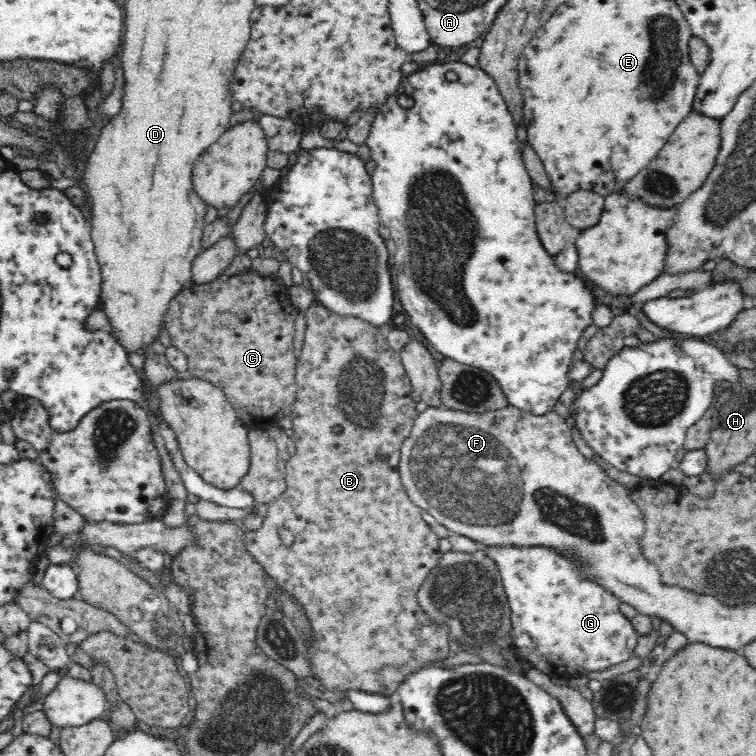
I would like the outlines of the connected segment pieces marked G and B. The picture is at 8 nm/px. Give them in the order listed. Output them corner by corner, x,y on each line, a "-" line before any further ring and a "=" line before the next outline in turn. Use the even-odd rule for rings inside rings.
486,545
481,548
497,566
509,609
508,637
514,644
510,649
520,660
554,681
600,672
632,658
639,636
632,621
620,612
621,599
603,583
591,578
591,574
584,574
574,551
544,545
=
314,304
308,307
304,314
304,339
300,356
295,366
295,383
297,386
293,406
290,408
292,430
294,432
295,452
292,458
285,462
287,486
284,493
267,504
266,517
263,518
258,530
246,530
245,542
248,552
264,566
268,574
278,583
284,595
288,595
289,602
300,607
309,628
310,638
304,638
306,662
309,675
318,682
317,694
332,690
344,692
346,689
361,690
367,693
380,694
395,698
396,690
401,682
410,673
419,668
428,666
436,660
443,661
450,656
448,643
450,641
450,627
448,623
437,623
430,617
420,603
420,588
432,576
436,566
440,564
442,552
439,550
440,538
432,532
432,528
422,518
422,509
407,496
399,474
401,446
410,434
415,418
419,415
419,407
410,394
411,382
405,368
401,365
401,354
392,350
384,342
378,342
379,329
367,322
354,317
337,317
329,313
322,305
-
334,426
340,426
340,432
334,433
-
280,530
288,530
294,536
294,542
286,546
280,538

